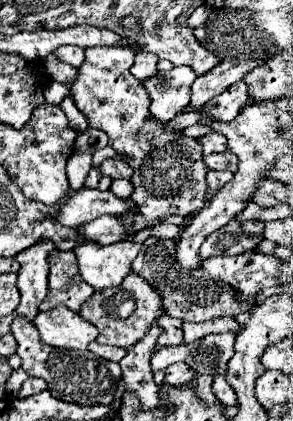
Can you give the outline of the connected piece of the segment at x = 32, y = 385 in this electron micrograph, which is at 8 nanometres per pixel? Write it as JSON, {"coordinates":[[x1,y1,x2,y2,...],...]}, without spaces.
{"coordinates":[[27,378,19,390,19,398,27,398,27,396,33,396,33,394,39,394,47,390,47,382,43,378]]}

